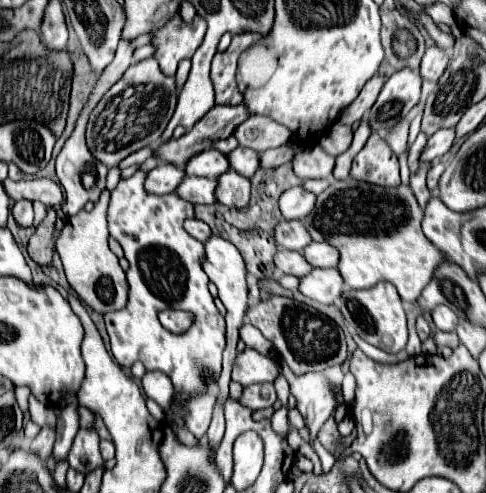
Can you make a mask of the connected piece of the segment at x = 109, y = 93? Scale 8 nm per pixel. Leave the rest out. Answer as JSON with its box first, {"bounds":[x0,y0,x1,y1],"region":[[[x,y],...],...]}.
{"bounds":[86,58,176,168],"region":[[[156,58],[132,64],[122,78],[106,90],[90,114],[86,128],[86,146],[90,154],[110,168],[144,146],[160,144],[160,136],[174,114],[176,98],[176,82],[160,72]]]}

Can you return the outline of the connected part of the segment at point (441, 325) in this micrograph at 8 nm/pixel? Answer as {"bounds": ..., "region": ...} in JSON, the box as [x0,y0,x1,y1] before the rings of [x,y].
{"bounds":[432,306,458,332],"region":[[[444,306],[432,310],[432,320],[434,320],[436,328],[442,332],[454,332],[456,324],[458,324],[458,318],[454,316],[454,312],[450,308],[444,308]]]}

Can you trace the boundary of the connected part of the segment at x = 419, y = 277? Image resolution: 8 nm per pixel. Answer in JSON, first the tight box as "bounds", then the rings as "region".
{"bounds":[304,178,446,302],"region":[[[348,178],[330,182],[318,196],[316,208],[304,218],[304,226],[316,242],[324,240],[340,250],[338,270],[350,288],[358,290],[372,288],[378,282],[392,282],[404,302],[416,302],[416,296],[446,260],[422,234],[422,216],[424,212],[406,184],[386,188]]]}

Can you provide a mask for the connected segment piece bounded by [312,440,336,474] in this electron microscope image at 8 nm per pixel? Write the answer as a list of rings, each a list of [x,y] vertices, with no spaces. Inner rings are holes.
[[[314,440],[314,444],[312,444],[312,448],[316,450],[316,454],[320,456],[320,460],[322,460],[322,470],[328,474],[330,470],[332,470],[332,466],[334,466],[334,462],[336,462],[336,458],[326,450],[326,448],[322,448],[316,440]]]

